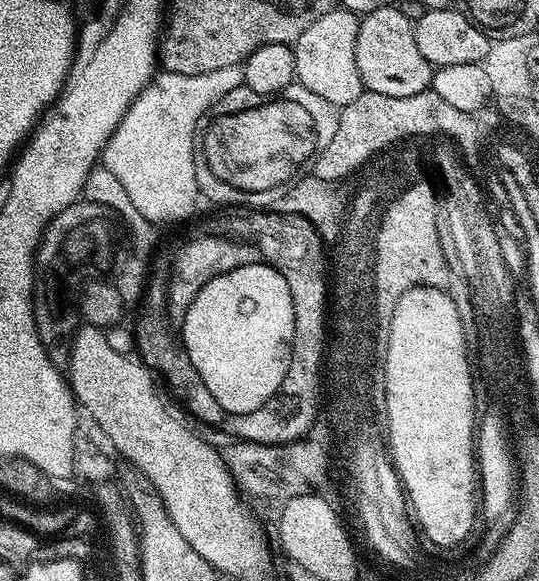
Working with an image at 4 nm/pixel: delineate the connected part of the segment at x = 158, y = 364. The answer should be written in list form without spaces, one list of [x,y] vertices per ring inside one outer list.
[[[152,281],[148,284],[145,298],[143,304],[145,303],[145,309],[141,310],[139,313],[139,319],[137,323],[134,324],[134,335],[137,338],[138,350],[143,350],[143,355],[141,357],[142,362],[147,364],[156,373],[163,375],[164,379],[167,381],[168,387],[171,389],[172,393],[183,403],[184,407],[199,421],[207,424],[207,427],[217,427],[220,426],[225,419],[227,413],[219,405],[219,401],[212,396],[211,391],[207,388],[207,385],[203,382],[203,377],[199,376],[199,373],[192,375],[190,372],[190,365],[188,356],[185,354],[184,350],[181,350],[173,343],[171,335],[169,333],[168,327],[165,325],[167,321],[167,312],[165,309],[165,287],[157,281]]]

